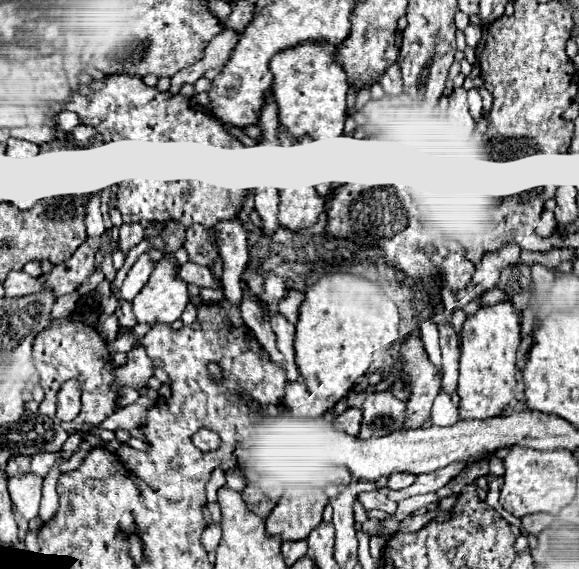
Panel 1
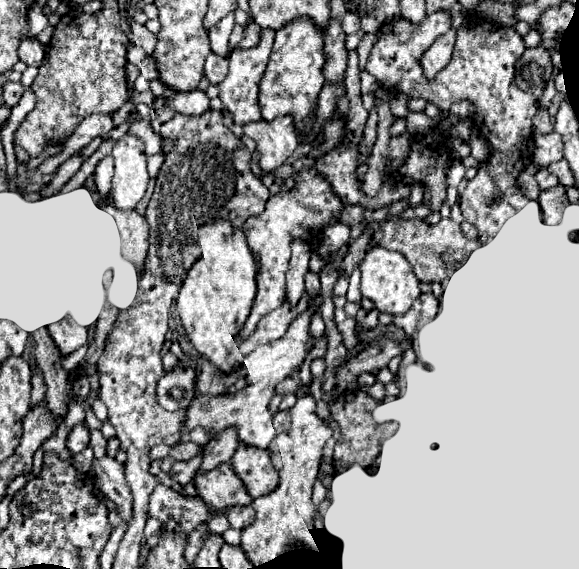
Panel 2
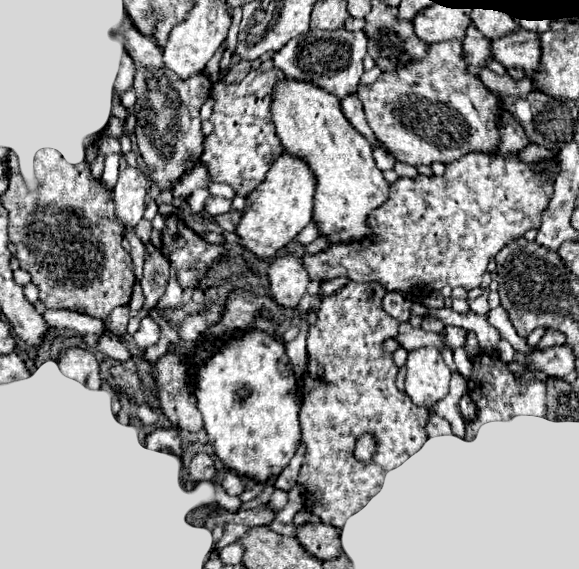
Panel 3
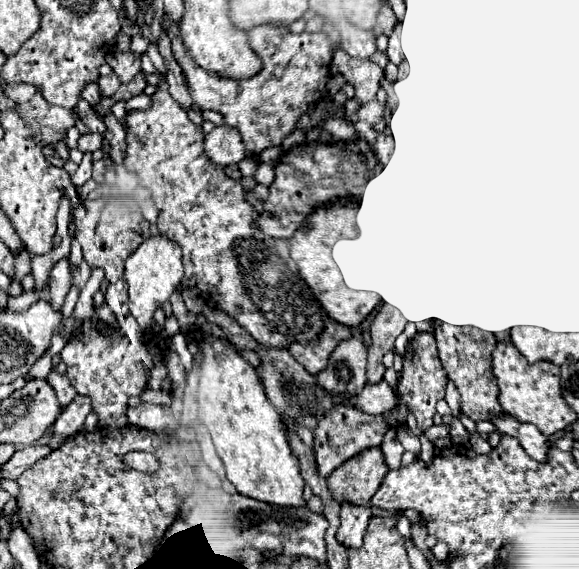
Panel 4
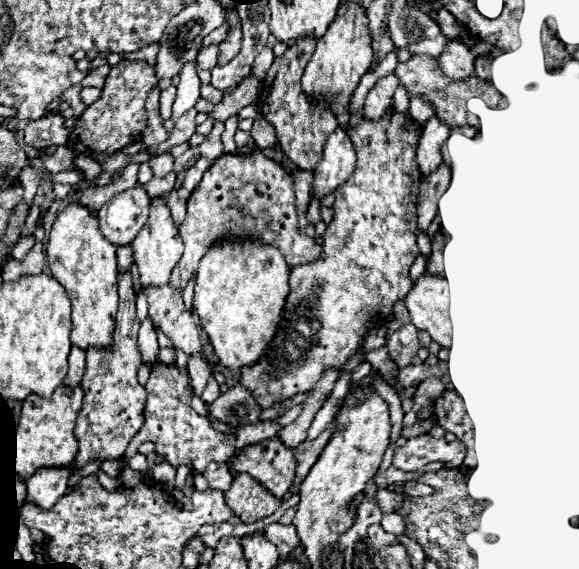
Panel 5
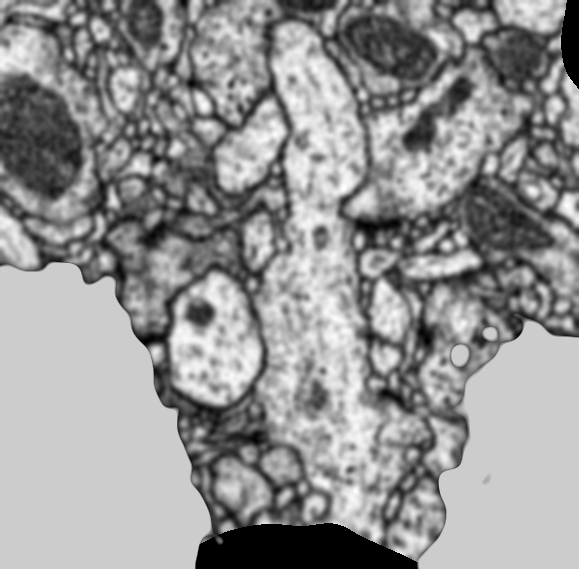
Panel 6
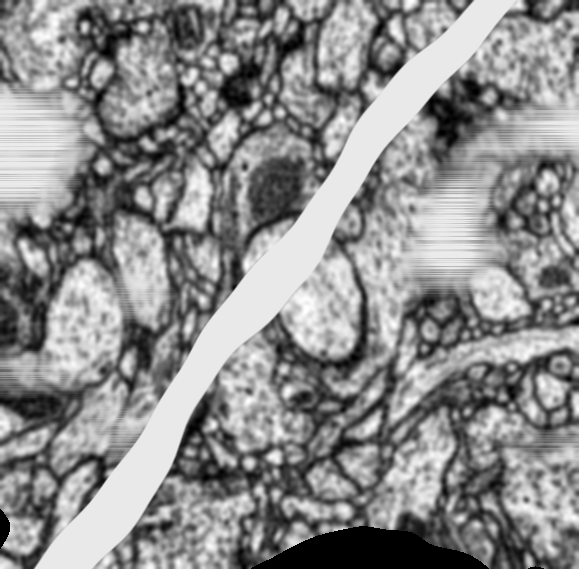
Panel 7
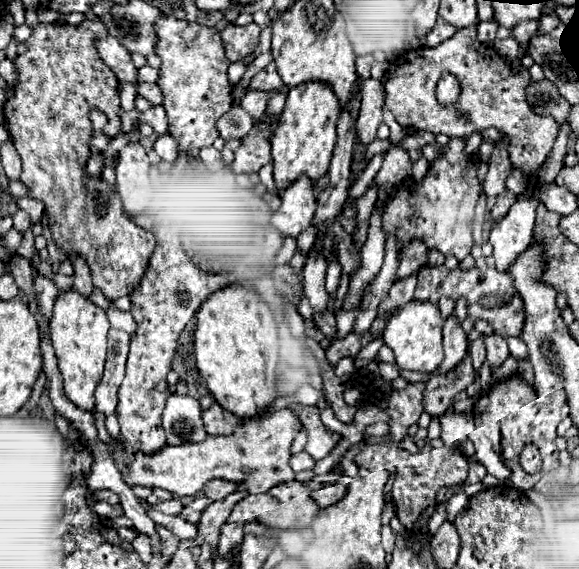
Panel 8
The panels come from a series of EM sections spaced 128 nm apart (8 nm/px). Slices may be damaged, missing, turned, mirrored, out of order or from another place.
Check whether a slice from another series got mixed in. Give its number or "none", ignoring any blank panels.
none

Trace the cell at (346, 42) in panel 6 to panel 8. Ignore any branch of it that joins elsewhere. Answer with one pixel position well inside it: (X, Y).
(494, 96)

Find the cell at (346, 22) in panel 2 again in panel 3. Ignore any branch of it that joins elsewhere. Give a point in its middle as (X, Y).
(353, 108)

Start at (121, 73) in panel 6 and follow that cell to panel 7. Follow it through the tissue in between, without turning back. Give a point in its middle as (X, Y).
(193, 214)

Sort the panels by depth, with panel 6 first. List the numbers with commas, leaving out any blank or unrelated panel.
6, 3, 1, 8, 2, 7, 5, 4

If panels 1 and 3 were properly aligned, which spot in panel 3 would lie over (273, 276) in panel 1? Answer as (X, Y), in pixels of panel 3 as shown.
(315, 332)

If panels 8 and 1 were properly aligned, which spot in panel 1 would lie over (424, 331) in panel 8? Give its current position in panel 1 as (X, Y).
(158, 279)

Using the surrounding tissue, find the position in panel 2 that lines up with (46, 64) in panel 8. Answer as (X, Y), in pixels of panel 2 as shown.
(58, 49)

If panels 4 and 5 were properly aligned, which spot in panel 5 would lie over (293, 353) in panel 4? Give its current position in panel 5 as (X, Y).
(303, 384)

